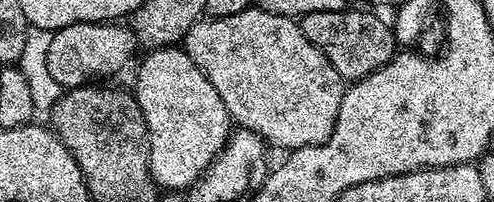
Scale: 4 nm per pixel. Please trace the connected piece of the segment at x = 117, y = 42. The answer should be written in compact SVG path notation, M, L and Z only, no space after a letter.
M79 22L52 34L46 66L61 89L72 89L105 79L102 77L120 71L127 64L138 44L131 29L120 25L112 22Z

